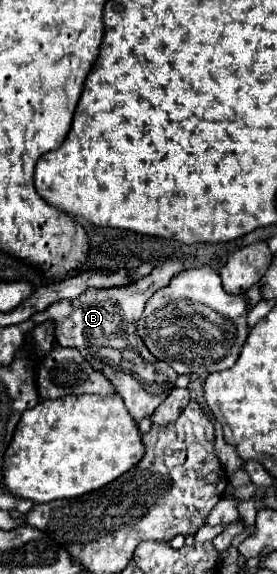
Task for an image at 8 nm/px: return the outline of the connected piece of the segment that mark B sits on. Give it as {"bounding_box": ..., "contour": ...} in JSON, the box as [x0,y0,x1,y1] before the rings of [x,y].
{"bounding_box":[31,261,184,423],"contour":[[[165,261],[163,264],[156,265],[151,275],[141,277],[133,285],[119,287],[119,289],[103,289],[103,291],[91,289],[85,291],[75,301],[63,299],[31,317],[33,323],[43,323],[45,319],[53,321],[59,345],[79,347],[81,355],[97,371],[103,371],[107,379],[111,379],[135,423],[153,415],[157,405],[163,403],[163,399],[171,393],[177,379],[177,373],[167,363],[157,361],[147,351],[147,347],[143,345],[143,341],[135,331],[137,319],[143,313],[149,295],[153,295],[155,289],[167,286],[171,279],[183,270],[184,266],[181,262]]]}

